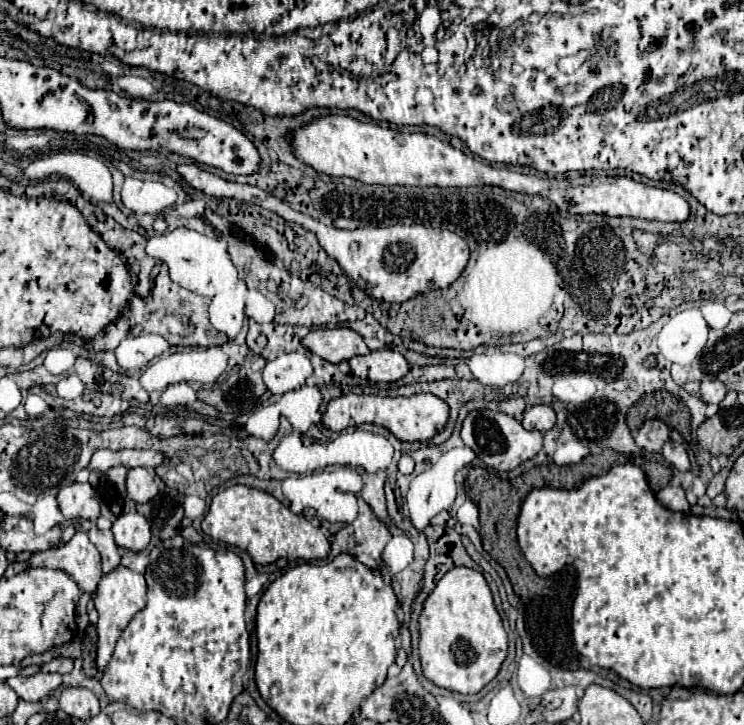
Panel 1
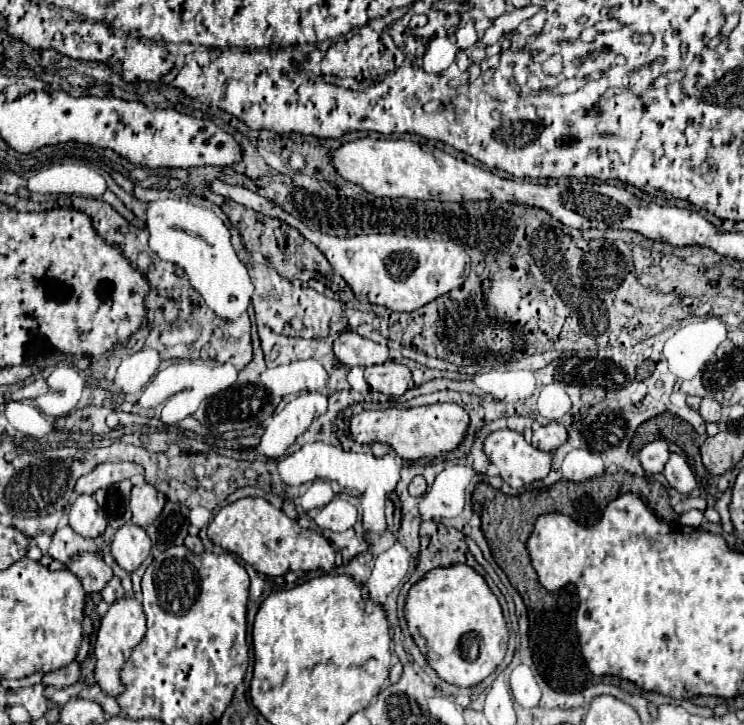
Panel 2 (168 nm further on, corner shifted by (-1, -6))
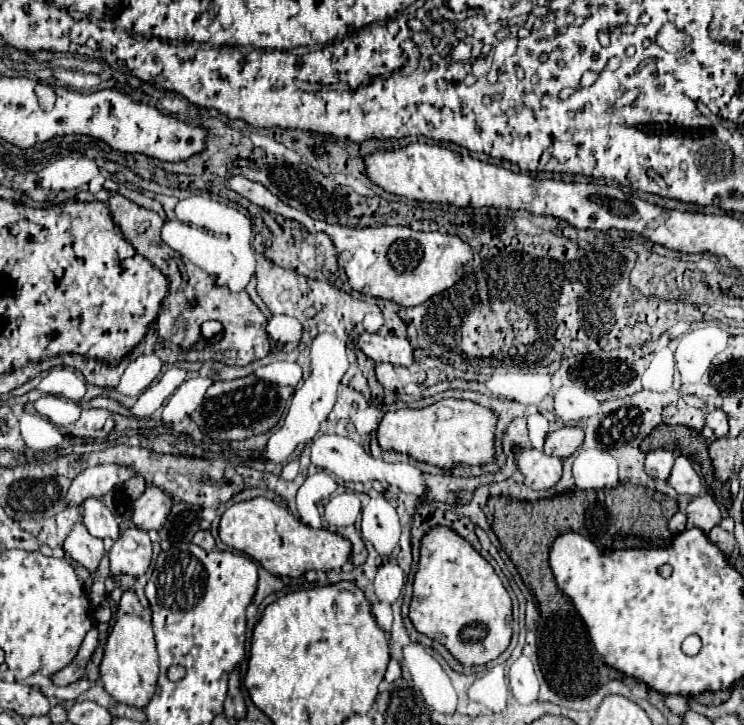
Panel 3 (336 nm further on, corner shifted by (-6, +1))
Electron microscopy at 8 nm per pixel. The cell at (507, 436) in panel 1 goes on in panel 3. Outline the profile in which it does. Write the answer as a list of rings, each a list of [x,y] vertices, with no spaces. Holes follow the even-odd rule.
[[[521,444],[513,446],[519,472],[523,474],[523,484],[533,490],[547,490],[555,486],[561,478],[561,458],[549,456],[537,448],[523,448]]]

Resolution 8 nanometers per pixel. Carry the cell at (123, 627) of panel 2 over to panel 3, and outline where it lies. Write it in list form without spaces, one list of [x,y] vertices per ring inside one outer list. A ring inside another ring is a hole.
[[[119,614],[109,632],[103,662],[101,662],[101,682],[105,690],[117,702],[143,708],[149,702],[149,696],[153,696],[157,674],[159,674],[159,664],[157,664],[151,620],[137,614]]]

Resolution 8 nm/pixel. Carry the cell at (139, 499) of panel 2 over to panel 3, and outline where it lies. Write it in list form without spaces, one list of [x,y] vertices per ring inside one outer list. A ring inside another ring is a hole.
[[[147,486],[145,492],[135,500],[133,522],[141,530],[157,530],[165,524],[171,508],[171,498],[157,486]]]

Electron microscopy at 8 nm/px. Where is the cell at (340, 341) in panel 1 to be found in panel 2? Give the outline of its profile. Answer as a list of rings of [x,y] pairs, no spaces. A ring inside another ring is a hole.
[[[350,331],[340,335],[334,341],[334,355],[350,367],[354,367],[354,365],[358,365],[358,367],[382,365],[390,359],[386,345],[374,343],[374,341],[364,339],[356,333],[350,333]]]

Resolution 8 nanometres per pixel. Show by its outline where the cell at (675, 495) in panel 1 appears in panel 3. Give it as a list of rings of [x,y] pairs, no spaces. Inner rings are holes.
[[[708,493],[693,498],[686,507],[686,529],[697,527],[708,534],[710,530],[721,522],[721,512],[715,499]]]

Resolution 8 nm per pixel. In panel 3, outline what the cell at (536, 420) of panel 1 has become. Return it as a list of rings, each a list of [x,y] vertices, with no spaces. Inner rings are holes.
[[[563,426],[563,428],[547,434],[543,450],[545,450],[545,454],[557,456],[557,458],[567,458],[581,446],[583,438],[585,438],[585,434],[583,434],[581,428]]]

